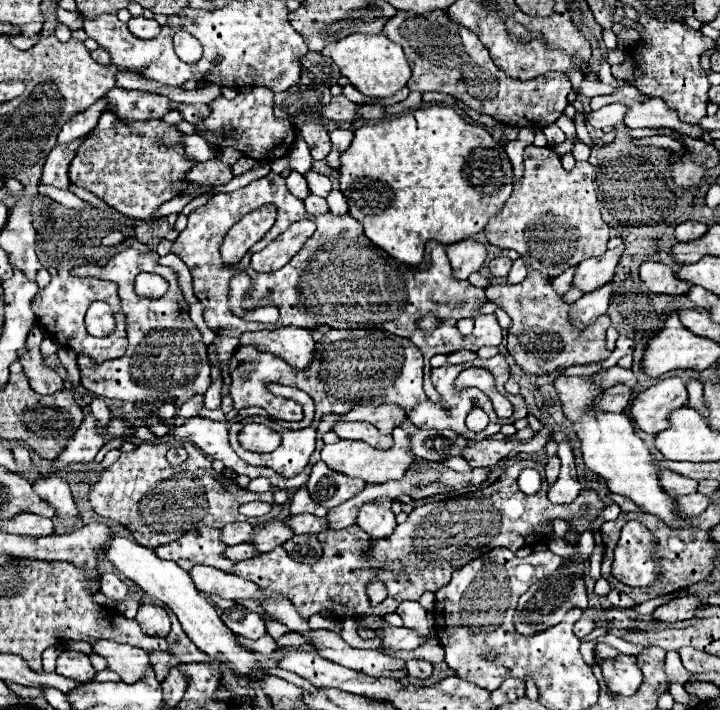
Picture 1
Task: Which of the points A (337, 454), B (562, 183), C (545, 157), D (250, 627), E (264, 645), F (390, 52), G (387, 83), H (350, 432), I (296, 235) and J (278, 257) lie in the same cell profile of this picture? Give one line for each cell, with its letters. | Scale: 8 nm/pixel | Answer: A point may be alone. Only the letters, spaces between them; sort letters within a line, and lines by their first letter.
A
B C
D
E
F G
H
I J

